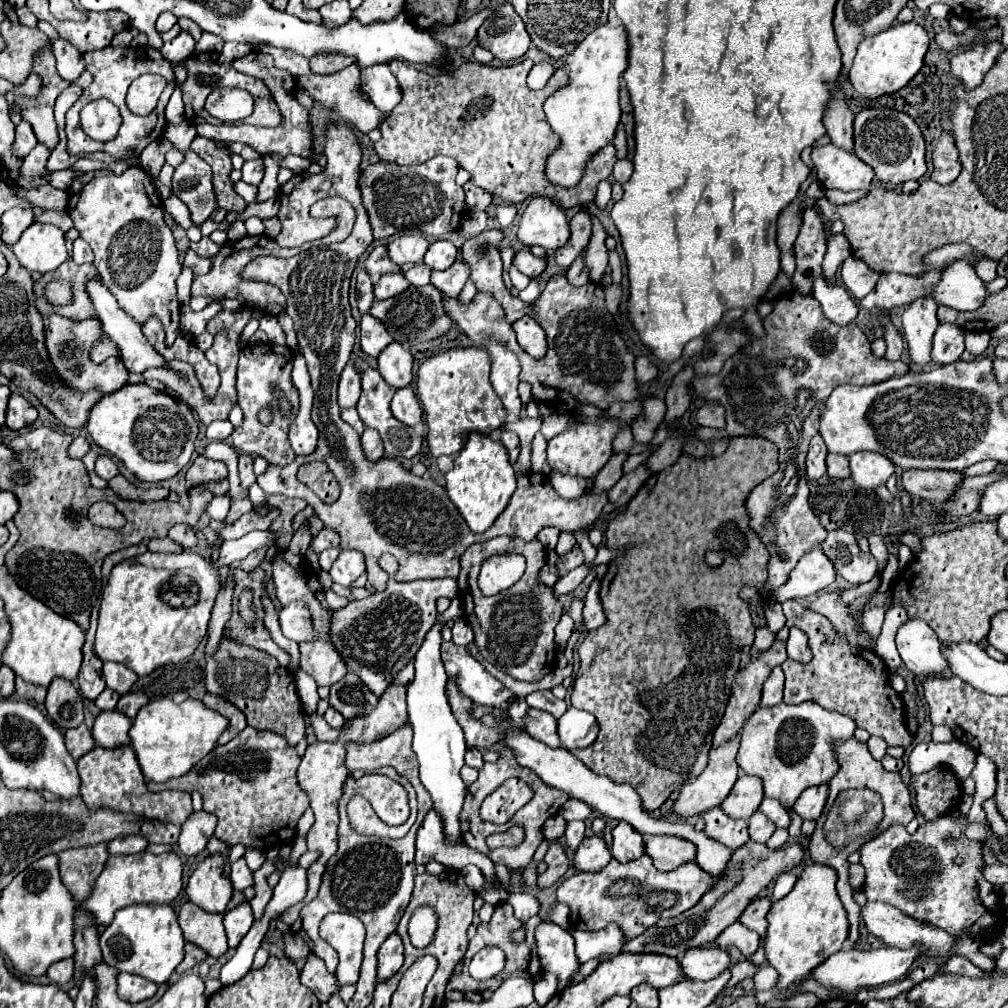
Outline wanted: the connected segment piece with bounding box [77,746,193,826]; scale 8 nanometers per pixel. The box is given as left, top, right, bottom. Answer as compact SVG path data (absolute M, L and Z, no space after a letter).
M121 746L121 748L93 748L87 752L83 758L77 760L79 768L79 780L81 780L81 794L85 804L95 810L97 806L107 806L113 810L121 812L133 812L145 818L153 818L159 822L173 822L173 824L183 824L187 816L193 812L191 808L191 796L189 792L181 790L167 790L167 792L149 792L141 774L141 768L137 764L135 752L131 746Z

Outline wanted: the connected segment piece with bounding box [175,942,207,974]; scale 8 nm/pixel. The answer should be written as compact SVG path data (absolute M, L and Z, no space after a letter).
M187 942L185 944L185 958L183 958L183 962L175 968L175 972L177 974L183 974L185 970L189 970L189 968L193 968L195 964L199 964L199 962L203 962L207 958L207 952L203 952L203 950L199 950L195 944L191 944L191 942Z

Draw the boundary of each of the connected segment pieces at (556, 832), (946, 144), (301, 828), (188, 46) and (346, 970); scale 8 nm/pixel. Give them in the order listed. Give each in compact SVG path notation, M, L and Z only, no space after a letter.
M557 814L557 816L551 816L551 818L545 822L545 826L543 826L543 834L545 834L547 840L557 840L557 838L563 836L565 826L567 826L567 822L565 822L559 814Z
M943 132L939 144L935 146L935 154L933 156L935 156L933 158L935 170L931 174L931 180L939 182L939 184L951 184L961 172L959 154L957 154L957 148L953 144L953 136Z
M307 808L307 810L303 812L303 816L301 816L301 820L299 820L297 834L299 834L299 836L305 836L305 834L309 832L309 828L313 826L313 822L315 822L315 818L313 818L313 812L311 812L311 808Z
M181 32L177 38L173 38L171 42L165 42L161 48L161 54L165 60L169 60L171 64L177 64L181 60L185 60L187 56L191 56L195 50L195 40L191 34Z
M327 914L321 922L321 938L339 954L337 978L339 984L355 984L363 960L365 926L351 914Z

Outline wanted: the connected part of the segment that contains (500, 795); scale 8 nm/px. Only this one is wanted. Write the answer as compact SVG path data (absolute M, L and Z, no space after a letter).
M519 778L505 780L491 796L483 800L481 818L487 822L503 824L511 820L511 816L525 806L533 797L533 790L527 782Z

